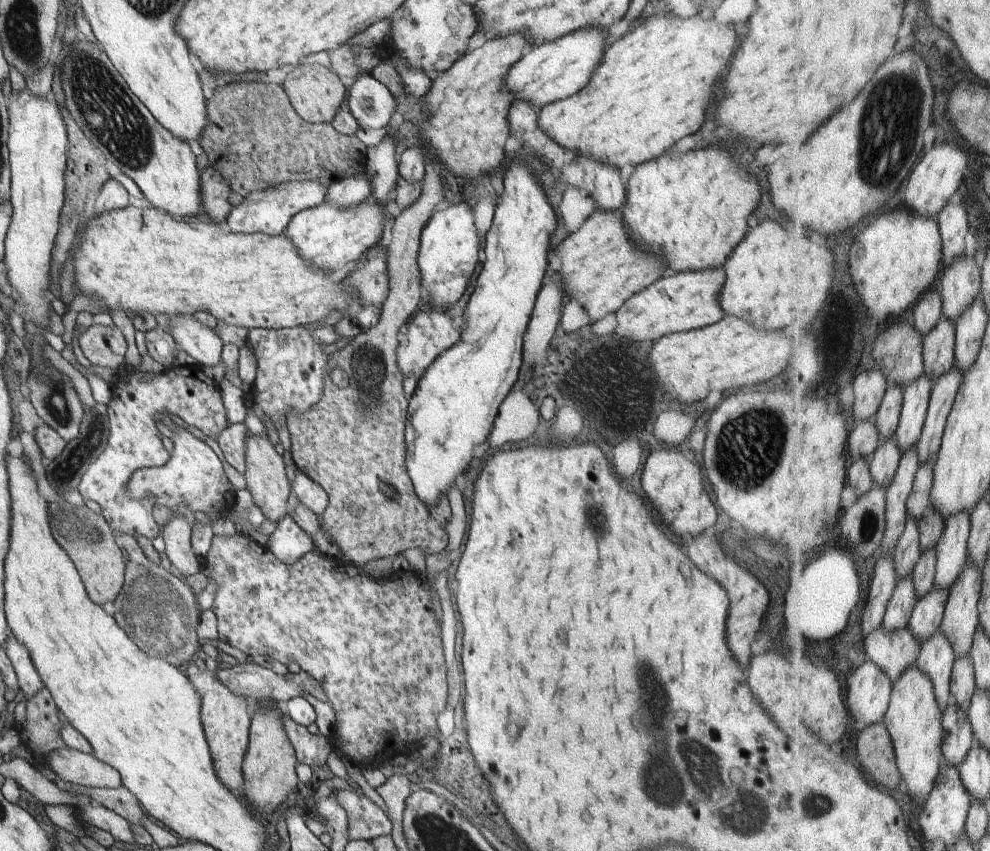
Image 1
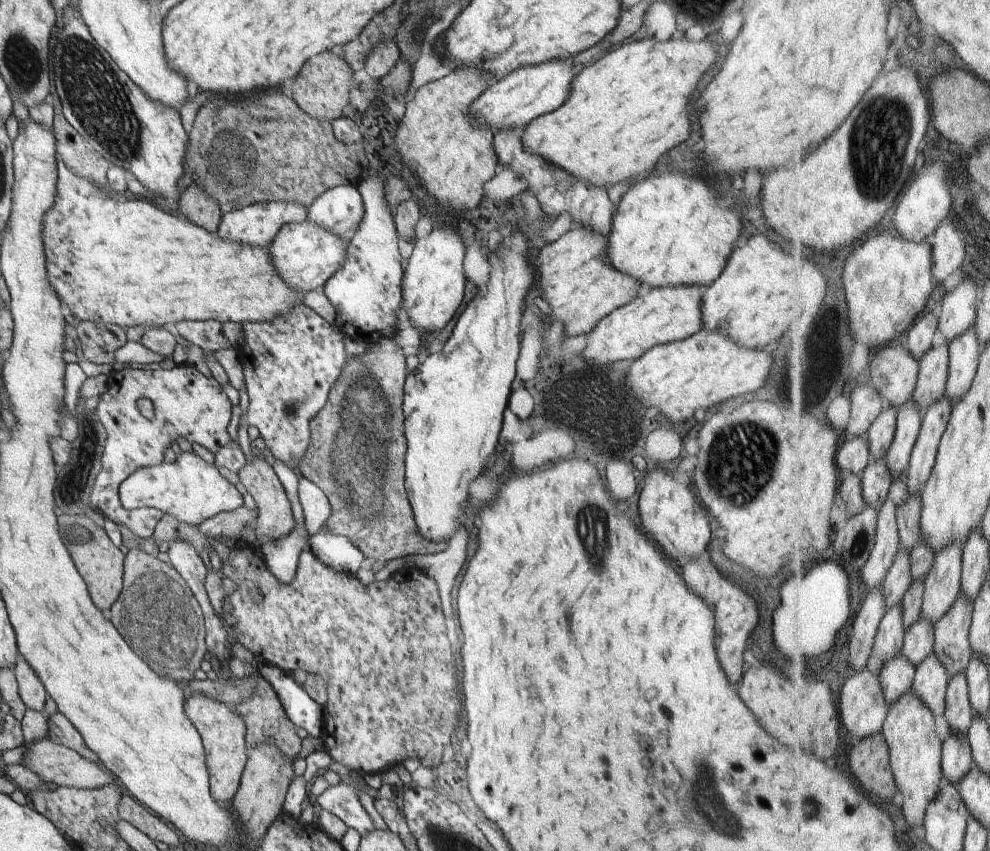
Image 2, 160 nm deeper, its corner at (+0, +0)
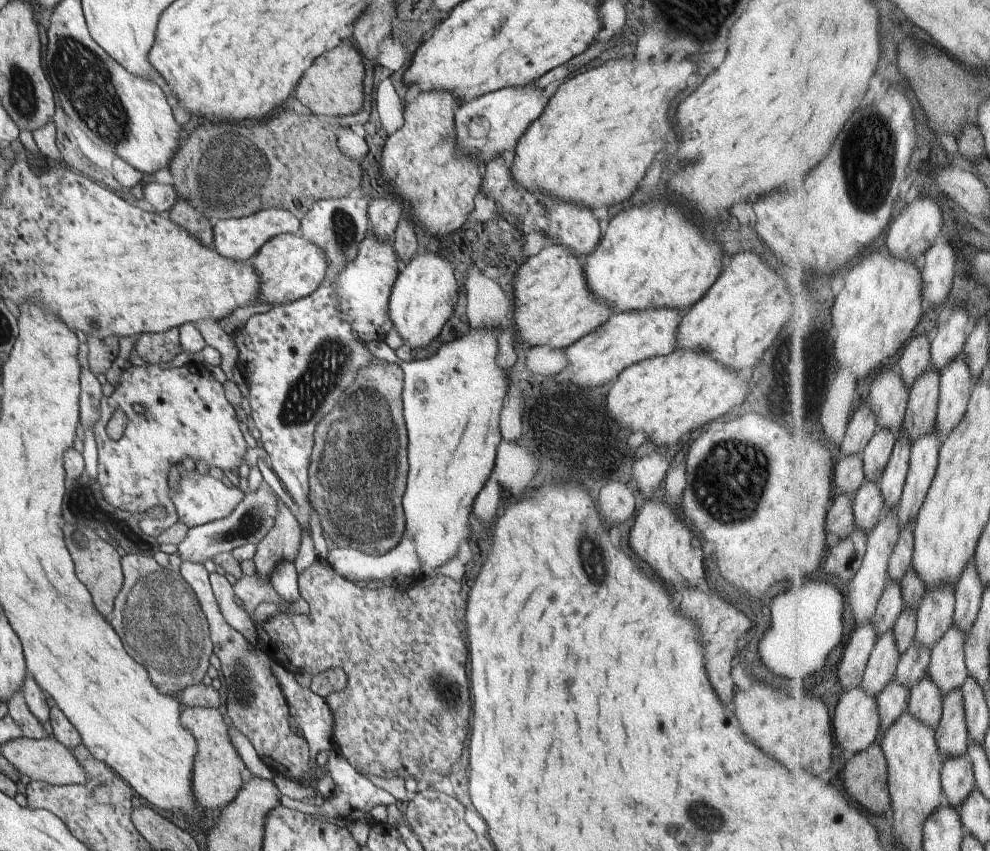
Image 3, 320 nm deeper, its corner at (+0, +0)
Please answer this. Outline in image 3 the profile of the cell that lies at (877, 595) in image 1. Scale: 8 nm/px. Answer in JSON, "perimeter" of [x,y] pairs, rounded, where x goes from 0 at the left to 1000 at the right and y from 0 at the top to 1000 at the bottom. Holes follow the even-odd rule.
{"perimeter":[[[883,733],[866,738],[863,743],[860,754],[853,766],[853,778],[851,778],[851,790],[848,790],[854,813],[872,806],[880,771],[889,751],[890,747]]]}

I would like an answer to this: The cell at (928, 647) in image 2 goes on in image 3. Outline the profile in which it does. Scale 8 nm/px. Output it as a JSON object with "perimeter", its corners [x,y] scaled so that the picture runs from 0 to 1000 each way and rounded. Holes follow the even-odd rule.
{"perimeter":[[[923,758],[913,771],[906,792],[905,801],[922,810],[938,794],[942,764]]]}

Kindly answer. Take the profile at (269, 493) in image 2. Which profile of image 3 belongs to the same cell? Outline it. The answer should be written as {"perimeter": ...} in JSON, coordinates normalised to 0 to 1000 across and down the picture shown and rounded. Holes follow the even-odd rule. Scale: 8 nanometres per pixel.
{"perimeter":[[[282,588],[281,602],[276,619],[260,639],[256,656],[259,675],[265,682],[273,684],[274,675],[285,659],[295,659],[301,653],[303,644],[304,618],[293,598]]]}

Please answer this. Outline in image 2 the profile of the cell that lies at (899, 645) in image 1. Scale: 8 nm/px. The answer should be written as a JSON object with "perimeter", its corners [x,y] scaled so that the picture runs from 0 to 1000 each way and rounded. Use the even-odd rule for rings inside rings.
{"perimeter":[[[913,769],[895,781],[890,798],[896,821],[900,827],[906,826],[911,823],[911,819],[922,813],[927,787],[927,781],[921,779]]]}

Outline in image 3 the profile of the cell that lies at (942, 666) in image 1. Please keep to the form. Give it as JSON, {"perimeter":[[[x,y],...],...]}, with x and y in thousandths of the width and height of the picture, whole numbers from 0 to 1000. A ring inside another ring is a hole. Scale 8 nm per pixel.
{"perimeter":[[[939,794],[922,808],[920,833],[925,844],[947,855],[955,843],[956,816]]]}

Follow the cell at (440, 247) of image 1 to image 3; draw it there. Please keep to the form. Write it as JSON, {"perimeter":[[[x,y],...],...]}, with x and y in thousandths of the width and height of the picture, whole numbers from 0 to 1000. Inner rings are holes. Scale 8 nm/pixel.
{"perimeter":[[[438,288],[433,295],[420,298],[414,308],[406,311],[393,350],[393,373],[404,397],[416,410],[430,409],[457,371],[459,362],[456,353],[459,343],[463,342],[458,310],[442,298]]]}

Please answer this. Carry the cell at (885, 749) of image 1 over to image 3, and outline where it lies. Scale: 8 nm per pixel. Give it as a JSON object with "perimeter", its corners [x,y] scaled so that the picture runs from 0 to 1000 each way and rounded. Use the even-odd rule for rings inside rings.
{"perimeter":[[[891,872],[877,881],[859,887],[855,906],[855,926],[867,946],[893,959],[902,948],[900,907]]]}

